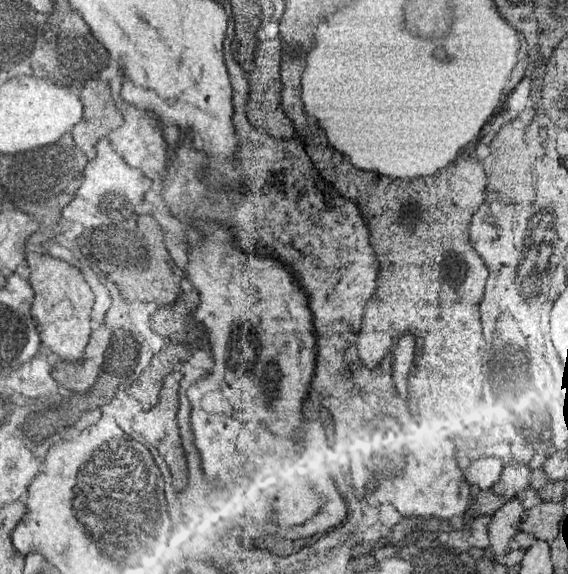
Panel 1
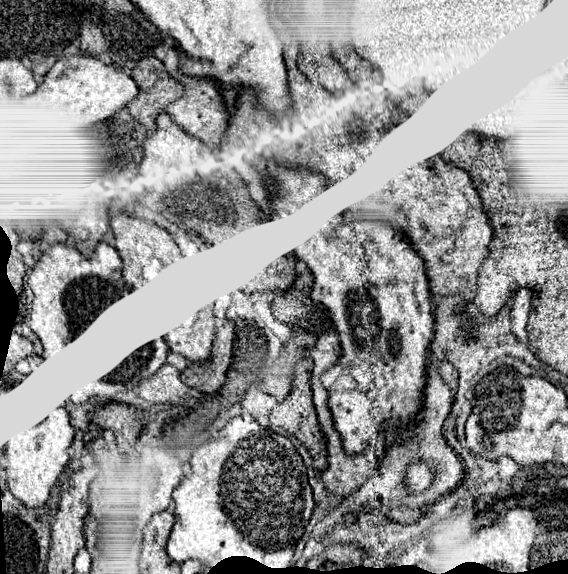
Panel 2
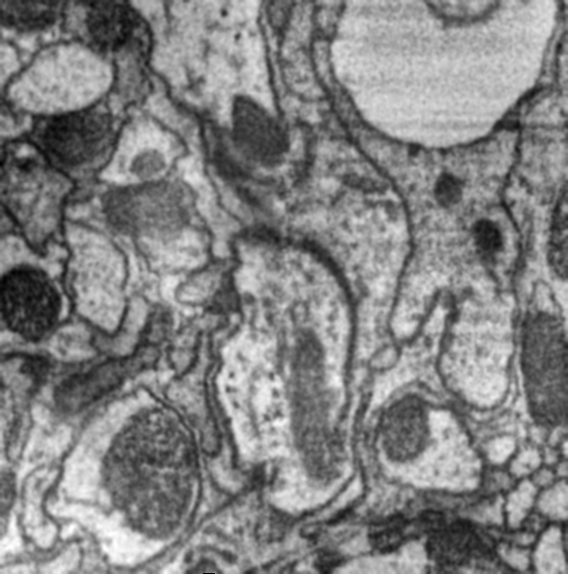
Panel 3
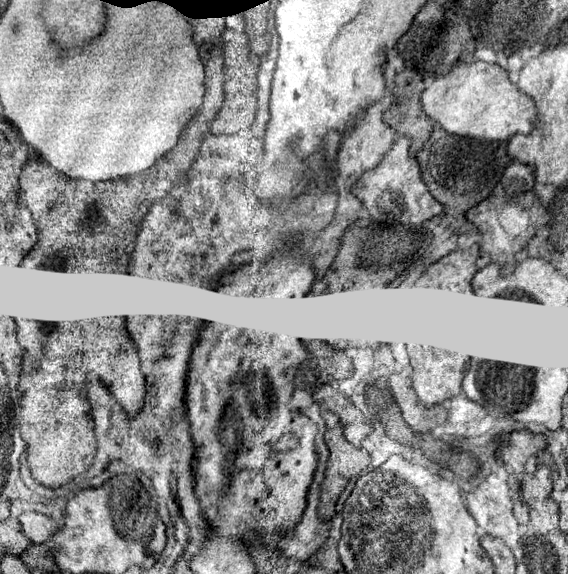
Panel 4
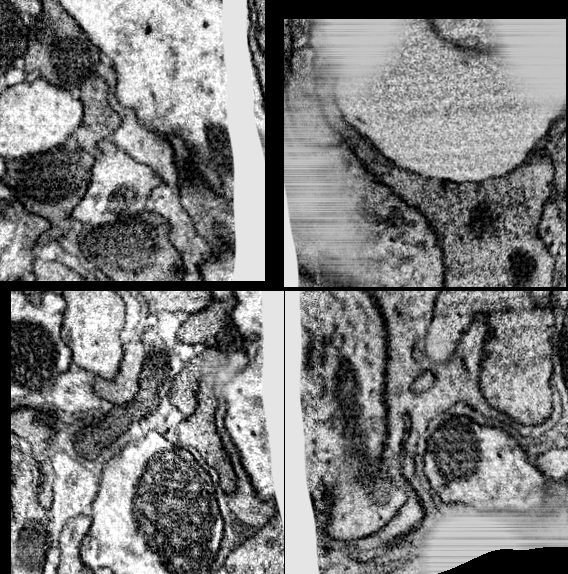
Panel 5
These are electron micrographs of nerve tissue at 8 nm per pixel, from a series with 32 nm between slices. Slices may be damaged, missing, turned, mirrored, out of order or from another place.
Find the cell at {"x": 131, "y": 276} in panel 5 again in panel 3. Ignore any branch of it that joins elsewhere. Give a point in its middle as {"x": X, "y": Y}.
{"x": 162, "y": 219}

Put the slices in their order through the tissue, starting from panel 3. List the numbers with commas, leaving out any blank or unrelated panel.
3, 5, 4, 1, 2

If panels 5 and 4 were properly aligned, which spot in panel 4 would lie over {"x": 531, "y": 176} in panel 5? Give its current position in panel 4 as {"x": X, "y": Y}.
{"x": 42, "y": 182}

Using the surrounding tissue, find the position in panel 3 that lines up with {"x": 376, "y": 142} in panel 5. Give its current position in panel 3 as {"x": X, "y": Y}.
{"x": 359, "y": 100}

